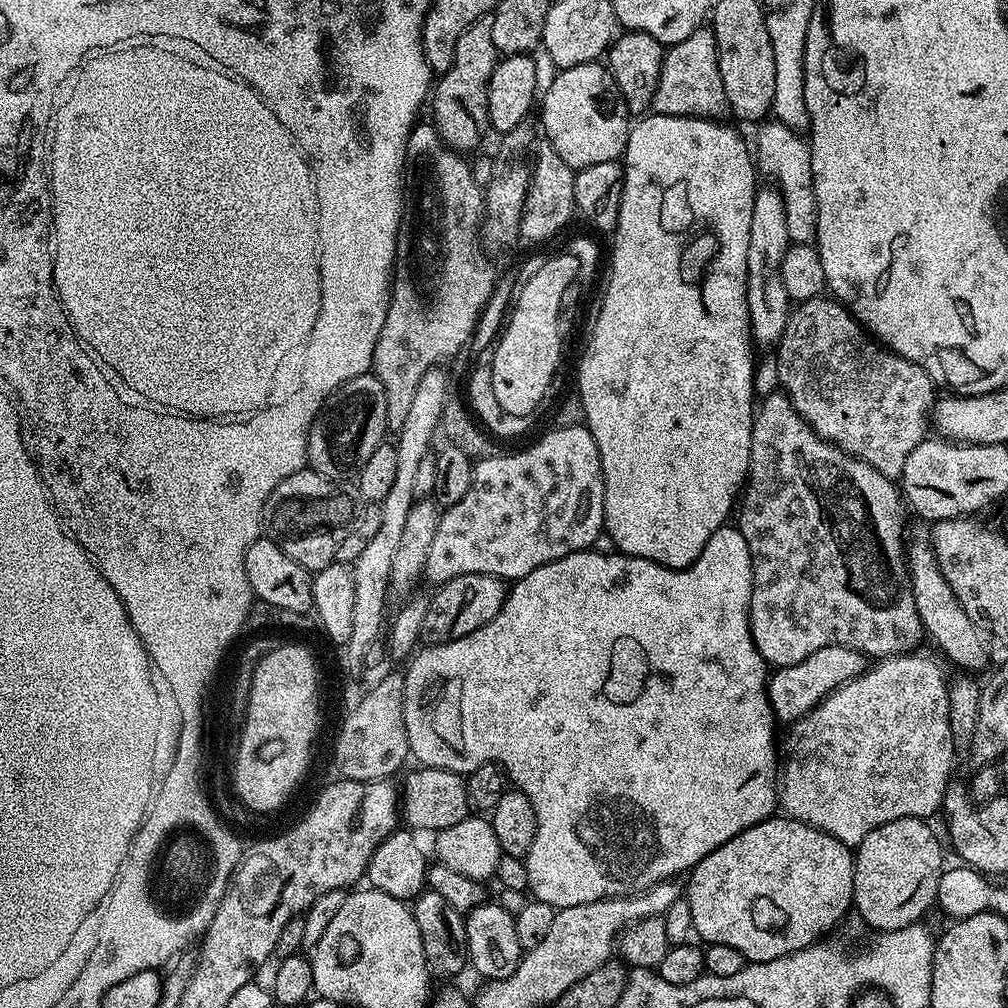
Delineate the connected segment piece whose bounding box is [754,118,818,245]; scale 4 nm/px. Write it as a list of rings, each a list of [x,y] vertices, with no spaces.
[[[775,118],[769,119],[764,126],[765,128],[756,136],[756,148],[754,144],[755,163],[763,175],[765,172],[773,180],[769,181],[779,191],[786,212],[786,230],[789,241],[793,245],[811,245],[816,239],[818,214],[812,181],[812,149],[809,141],[801,133]]]

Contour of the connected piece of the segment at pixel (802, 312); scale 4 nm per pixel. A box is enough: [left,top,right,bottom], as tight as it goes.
[776,294,938,478]

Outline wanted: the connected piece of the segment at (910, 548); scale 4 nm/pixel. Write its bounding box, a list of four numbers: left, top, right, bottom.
[906,535,989,668]

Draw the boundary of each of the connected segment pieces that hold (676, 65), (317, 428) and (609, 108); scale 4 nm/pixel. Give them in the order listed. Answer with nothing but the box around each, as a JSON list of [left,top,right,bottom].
[[651,26,728,118],[306,374,389,482],[539,62,630,170]]

